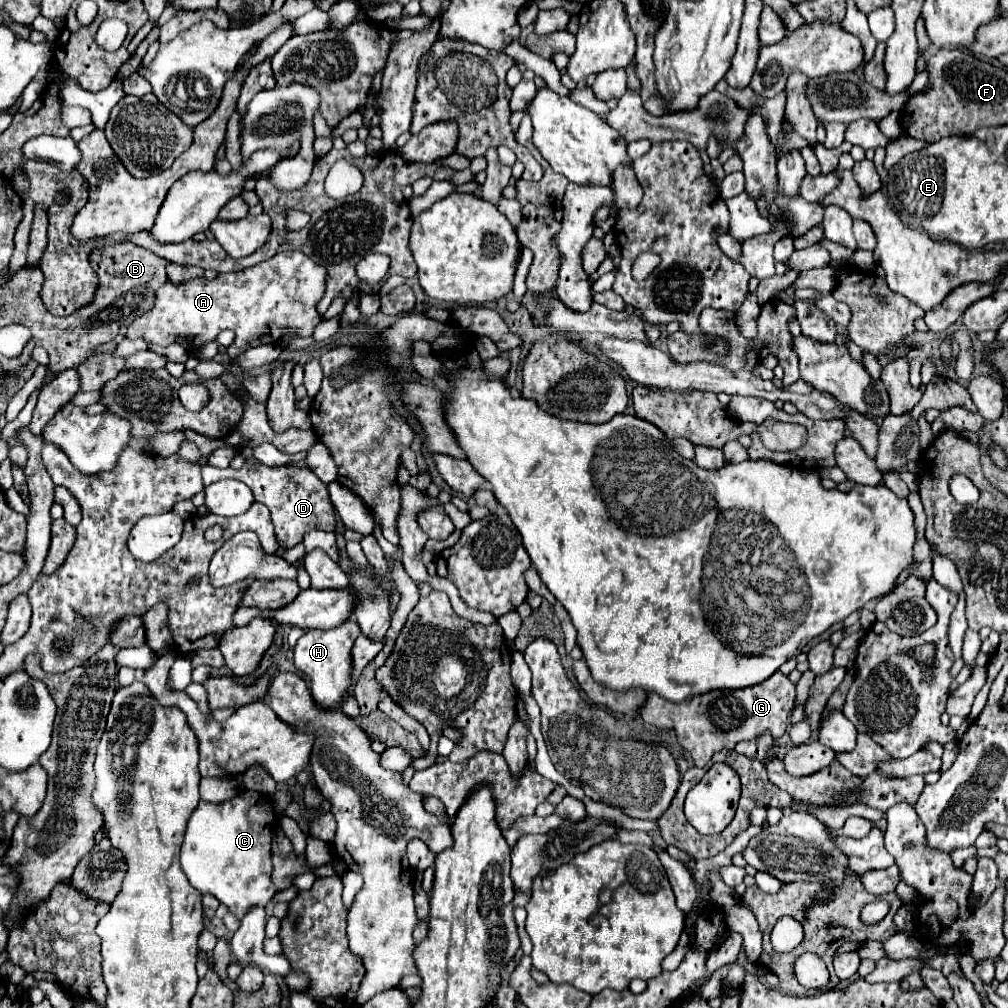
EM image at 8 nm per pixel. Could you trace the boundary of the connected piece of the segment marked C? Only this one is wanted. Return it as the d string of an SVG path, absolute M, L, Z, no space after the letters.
M242 791L242 793L238 793L236 797L232 797L232 799L228 799L228 801L224 801L222 805L218 805L218 803L208 803L208 801L204 801L204 799L200 799L200 803L198 803L198 807L194 809L194 813L192 813L192 817L188 819L188 827L186 827L186 833L184 833L184 843L182 843L182 849L180 849L180 865L182 865L182 871L186 873L186 877L188 877L188 881L202 893L202 895L214 895L220 903L224 903L228 909L230 909L230 913L234 913L238 919L242 919L244 917L244 913L248 911L248 907L252 907L252 905L264 905L264 897L272 897L274 893L276 893L276 889L274 889L274 885L272 885L272 881L270 881L270 873L272 873L272 835L274 835L274 825L276 825L276 811L274 811L274 805L270 803L270 801L266 801L266 799L262 799L258 793L254 793L254 791Z

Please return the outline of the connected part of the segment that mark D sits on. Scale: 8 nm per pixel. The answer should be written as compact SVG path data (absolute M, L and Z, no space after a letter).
M254 457L246 459L242 469L218 469L212 465L202 465L202 479L204 486L212 485L220 479L238 479L244 481L258 503L264 503L272 513L272 523L276 527L276 537L280 541L280 547L294 547L296 543L302 543L304 533L312 529L334 529L334 511L328 497L326 485L310 471L300 469L296 465L284 465L284 467L266 467L258 463Z

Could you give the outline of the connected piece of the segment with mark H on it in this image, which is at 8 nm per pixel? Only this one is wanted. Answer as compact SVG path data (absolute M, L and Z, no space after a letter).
M350 617L342 627L330 629L330 631L318 631L318 629L308 629L296 643L294 647L294 665L296 671L306 675L310 681L310 691L314 695L314 701L320 707L334 709L340 705L342 695L350 687L350 673L352 673L352 659L350 659L350 649L354 645L354 639L360 635L358 623L354 623L354 617Z

